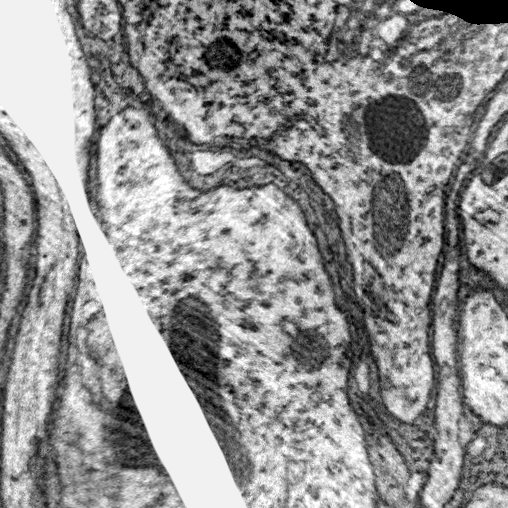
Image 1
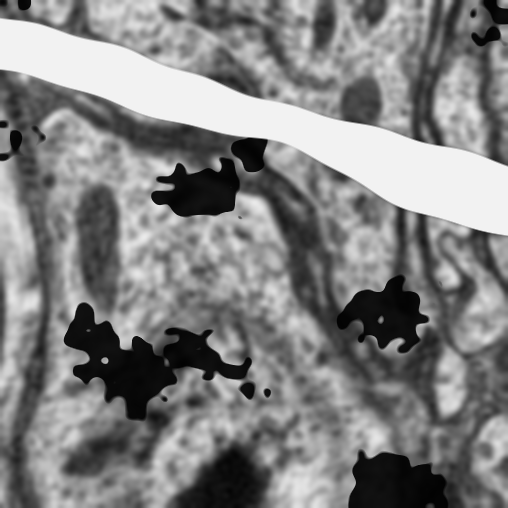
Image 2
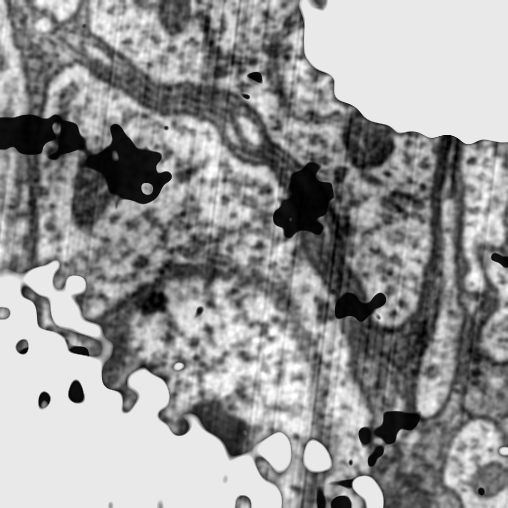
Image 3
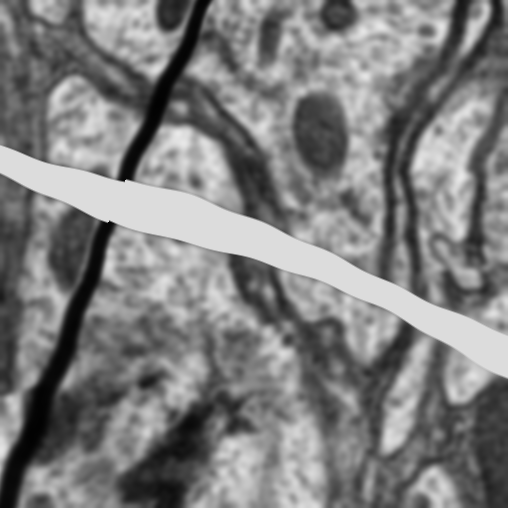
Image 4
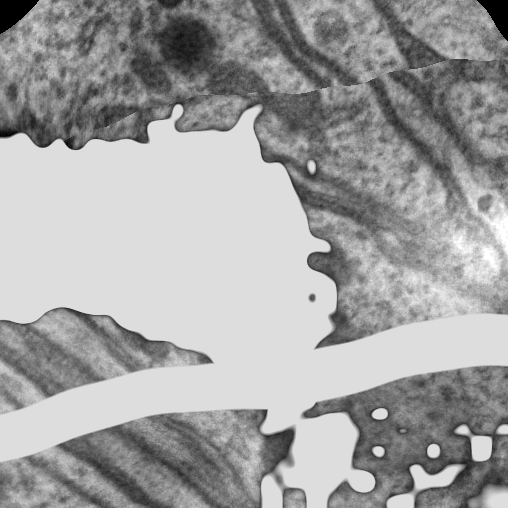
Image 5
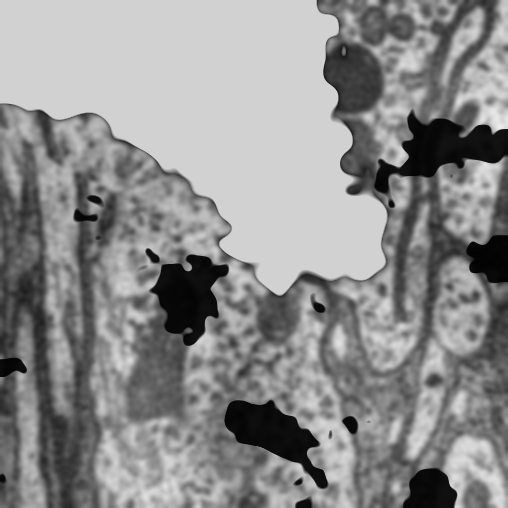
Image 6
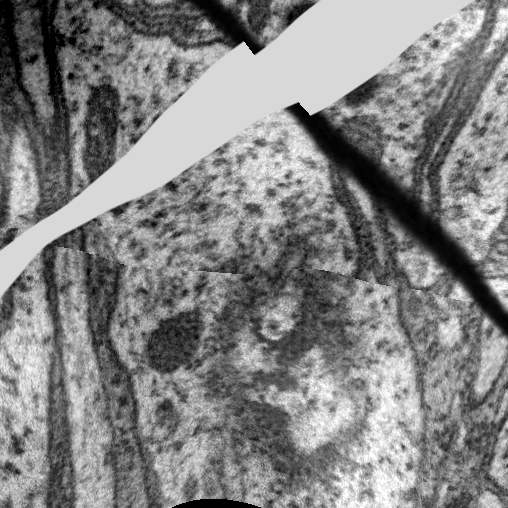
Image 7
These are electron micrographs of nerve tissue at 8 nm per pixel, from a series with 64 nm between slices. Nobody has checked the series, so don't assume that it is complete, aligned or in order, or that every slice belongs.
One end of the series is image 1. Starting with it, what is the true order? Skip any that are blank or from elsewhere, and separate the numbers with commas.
1, 6, 5, 7, 4, 2, 3

